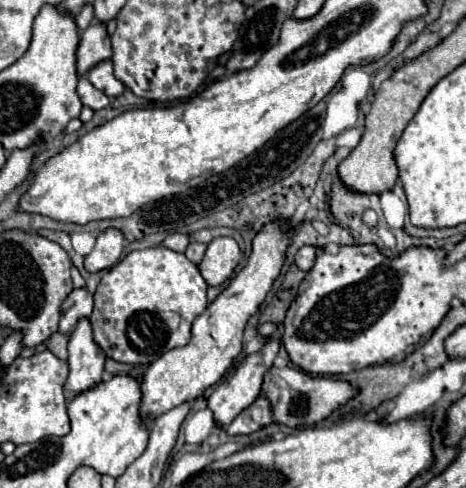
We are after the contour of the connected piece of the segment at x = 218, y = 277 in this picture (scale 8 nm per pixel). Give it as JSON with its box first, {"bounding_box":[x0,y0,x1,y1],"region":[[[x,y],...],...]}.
{"bounding_box":[199,237,241,287],"region":[[[217,237],[207,245],[199,271],[211,287],[219,287],[231,279],[241,257],[241,249],[233,237]]]}

